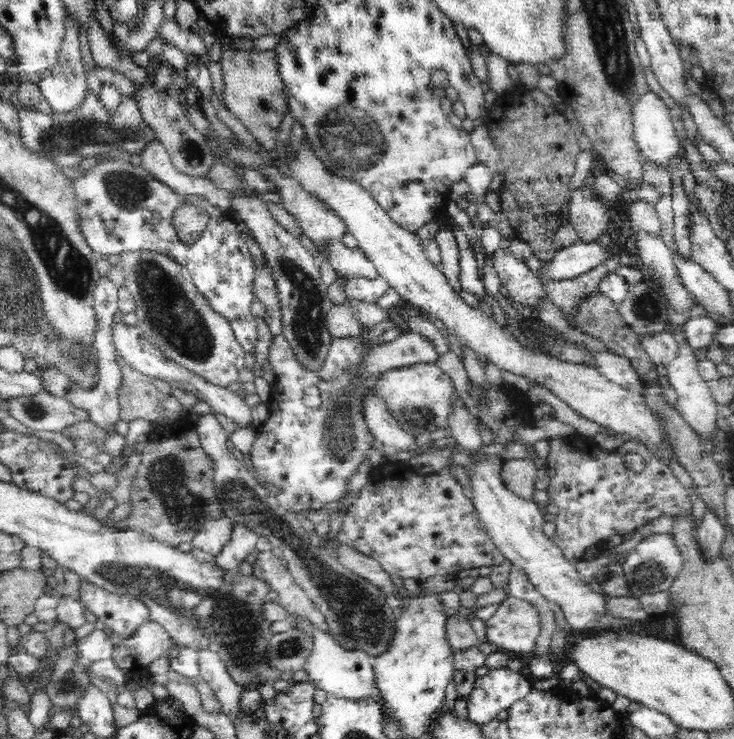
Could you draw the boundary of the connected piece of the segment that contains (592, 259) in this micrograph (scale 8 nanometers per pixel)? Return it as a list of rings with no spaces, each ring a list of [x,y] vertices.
[[[592,240],[590,244],[576,242],[558,250],[555,258],[548,265],[541,264],[541,266],[546,279],[561,281],[580,276],[596,268],[605,258],[604,244],[598,244],[596,240]]]

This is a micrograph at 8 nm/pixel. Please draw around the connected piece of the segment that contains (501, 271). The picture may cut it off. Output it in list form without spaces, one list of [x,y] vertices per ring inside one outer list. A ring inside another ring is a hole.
[[[498,248],[492,256],[494,269],[501,284],[508,290],[507,296],[513,300],[532,306],[536,310],[538,302],[549,296],[544,292],[540,279],[528,269],[524,261],[518,261],[504,248]]]

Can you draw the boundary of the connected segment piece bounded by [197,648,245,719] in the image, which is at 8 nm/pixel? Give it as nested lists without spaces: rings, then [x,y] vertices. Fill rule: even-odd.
[[[200,648],[197,654],[201,669],[200,677],[208,682],[213,693],[216,694],[223,713],[230,719],[238,718],[243,712],[240,701],[245,688],[240,687],[230,677],[228,668],[218,658],[218,653],[214,653],[207,648],[206,650]]]

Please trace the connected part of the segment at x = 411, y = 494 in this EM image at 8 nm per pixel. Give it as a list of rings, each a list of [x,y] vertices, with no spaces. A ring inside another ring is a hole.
[[[444,468],[438,474],[406,472],[398,478],[370,478],[358,498],[348,507],[335,541],[343,542],[377,560],[388,573],[396,574],[403,580],[413,578],[419,583],[436,574],[456,574],[458,568],[467,570],[496,566],[505,559],[480,524],[472,501],[464,496],[464,487]]]

